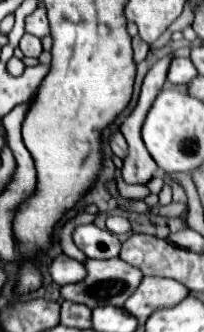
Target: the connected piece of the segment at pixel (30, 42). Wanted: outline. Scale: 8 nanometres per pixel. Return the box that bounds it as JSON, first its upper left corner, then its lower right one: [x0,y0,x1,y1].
[19,35,41,57]

